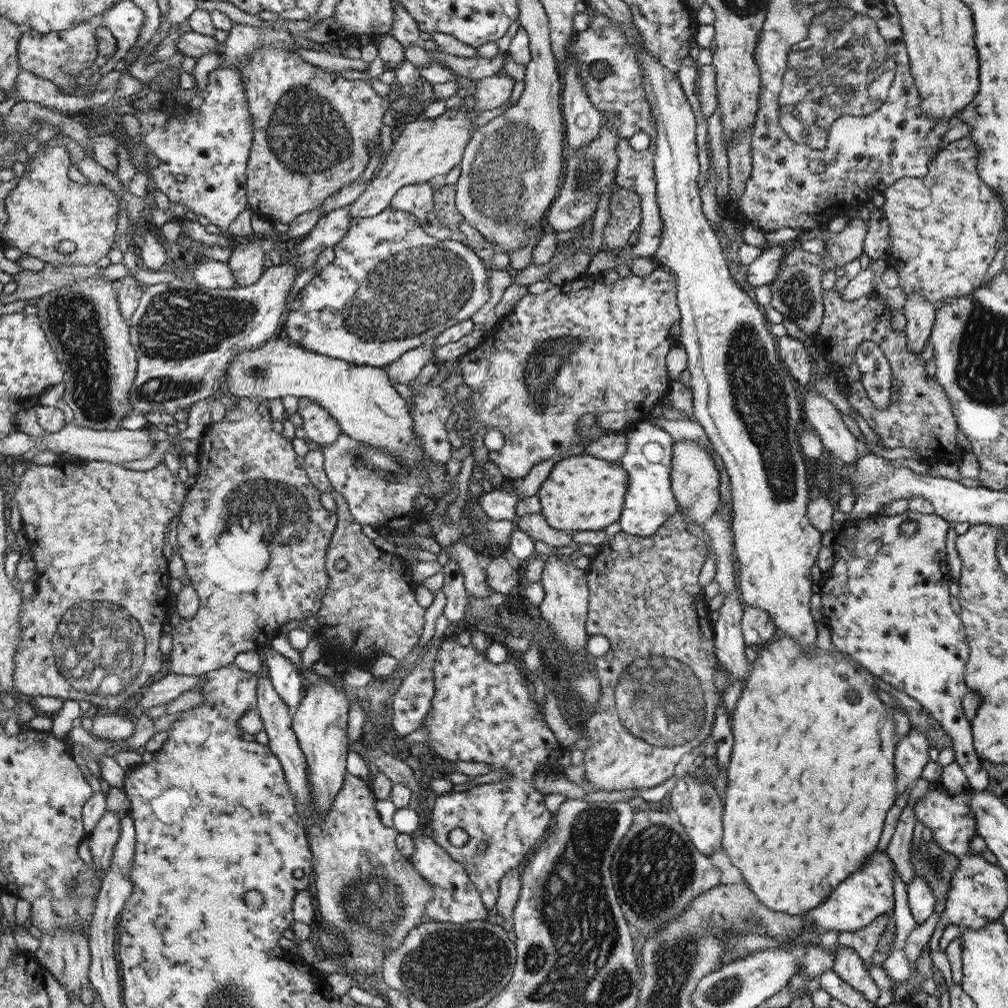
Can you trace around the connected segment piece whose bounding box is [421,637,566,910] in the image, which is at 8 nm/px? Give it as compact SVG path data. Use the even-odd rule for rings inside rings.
M450 637L448 640L442 638L431 672L434 679L434 698L431 710L421 722L423 728L427 728L429 732L426 746L444 760L485 762L491 770L507 770L511 776L504 780L476 785L470 790L434 796L431 820L427 825L434 842L446 850L453 860L462 863L470 881L480 890L486 908L491 910L496 907L501 881L506 873L516 868L522 858L526 858L534 850L538 840L546 836L546 828L550 828L552 814L544 806L544 794L534 788L534 780L540 772L559 772L555 771L555 766L566 748L561 746L539 711L539 706L532 702L530 692L514 661L506 660L504 663L495 664L488 661L485 655L478 653L474 646L460 646L458 637ZM454 828L462 828L469 834L468 842L462 848L452 845L449 841L448 834ZM481 842L488 843L485 852L478 850Z

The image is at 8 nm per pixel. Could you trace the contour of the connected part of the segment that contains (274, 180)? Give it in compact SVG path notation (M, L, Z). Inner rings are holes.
M258 48L252 52L248 52L246 55L251 57L250 63L240 68L234 65L234 68L239 70L243 78L243 85L245 86L247 97L249 98L249 108L255 126L253 146L248 163L247 188L249 206L254 213L266 215L274 222L282 222L284 224L295 222L295 220L302 214L305 214L305 212L318 209L325 203L325 200L328 199L329 196L334 195L347 184L353 183L364 173L364 170L366 170L370 162L370 156L372 156L372 148L370 148L370 146L372 146L372 144L380 144L380 128L384 126L384 124L382 124L382 118L384 118L384 112L386 112L390 106L390 101L386 101L384 97L380 97L366 81L350 80L344 78L339 73L327 72L323 70L322 67L304 61L304 59L294 51L280 48Z

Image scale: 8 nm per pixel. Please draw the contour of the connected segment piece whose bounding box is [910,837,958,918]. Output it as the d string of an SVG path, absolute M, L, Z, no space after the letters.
M932 837L929 842L920 839L918 851L913 850L910 844L910 862L914 868L914 878L924 878L928 888L933 890L936 899L934 914L940 918L946 910L946 897L952 876L958 868L958 859L944 851Z

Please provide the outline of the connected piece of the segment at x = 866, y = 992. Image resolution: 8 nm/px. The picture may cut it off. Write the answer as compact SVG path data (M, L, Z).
M839 945L833 950L833 971L840 976L844 982L850 984L854 990L861 992L866 1000L875 1002L880 990L866 971L862 959L850 947Z

